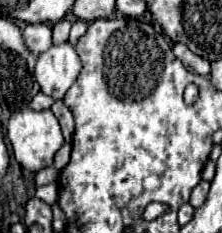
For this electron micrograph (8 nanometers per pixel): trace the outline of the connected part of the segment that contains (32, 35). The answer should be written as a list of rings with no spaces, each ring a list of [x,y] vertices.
[[[27,24],[23,30],[27,48],[39,56],[51,48],[51,26],[49,24]]]

